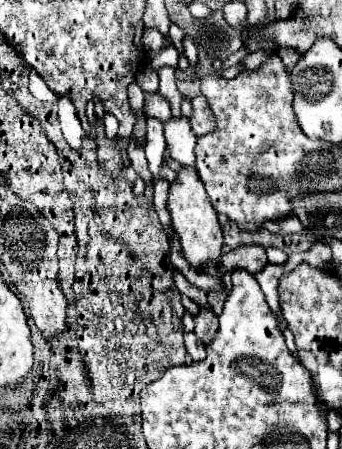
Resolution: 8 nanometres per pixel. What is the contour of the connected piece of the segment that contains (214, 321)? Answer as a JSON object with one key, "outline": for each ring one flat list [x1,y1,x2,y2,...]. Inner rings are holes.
{"outline":[[200,309,200,315,194,319,196,327,194,327,194,335,198,335,198,339,208,345,216,331,218,331,218,317,214,311,208,311,208,309]]}

